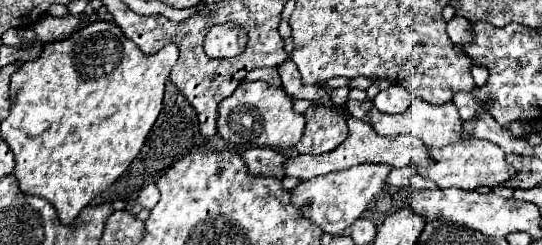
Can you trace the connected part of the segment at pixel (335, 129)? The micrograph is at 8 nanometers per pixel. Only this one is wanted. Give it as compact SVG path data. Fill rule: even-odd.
M309 106L303 116L307 124L303 138L295 146L299 154L331 152L347 138L347 122L339 112L325 106Z

